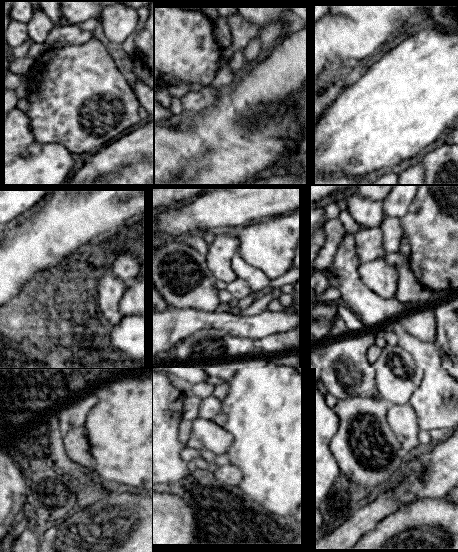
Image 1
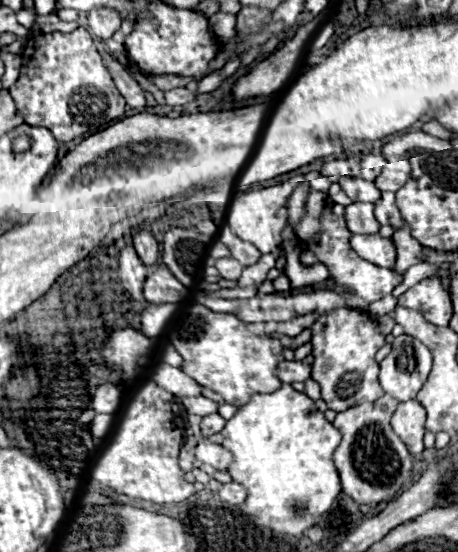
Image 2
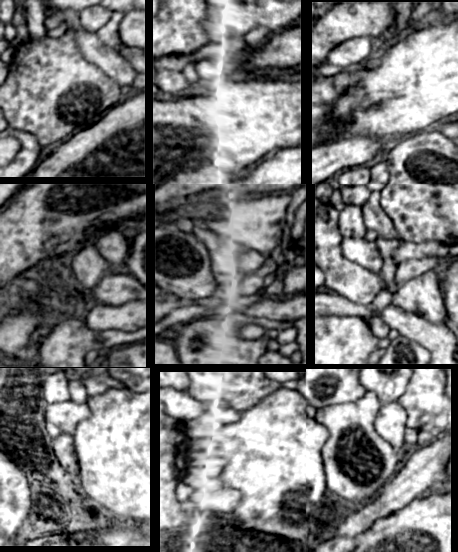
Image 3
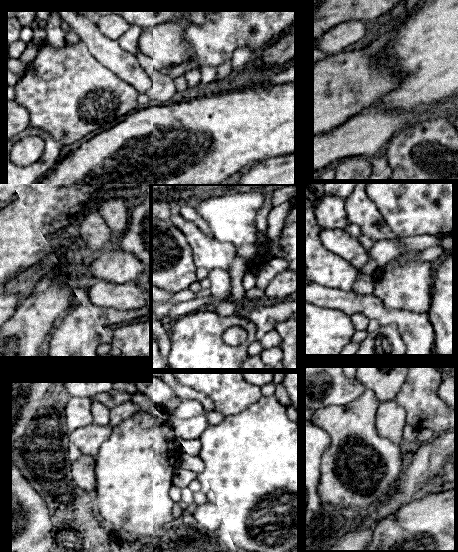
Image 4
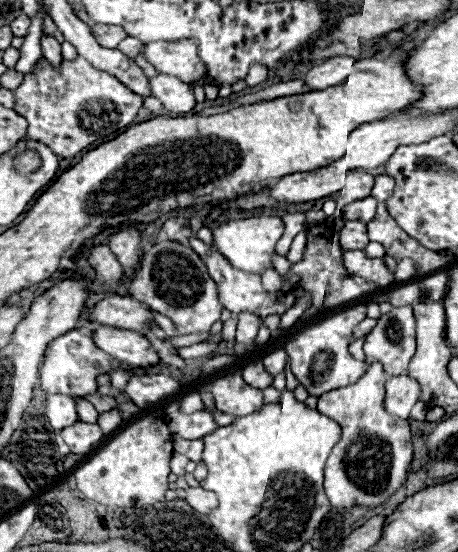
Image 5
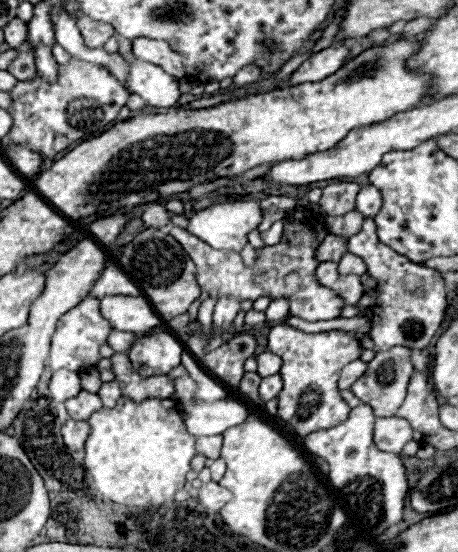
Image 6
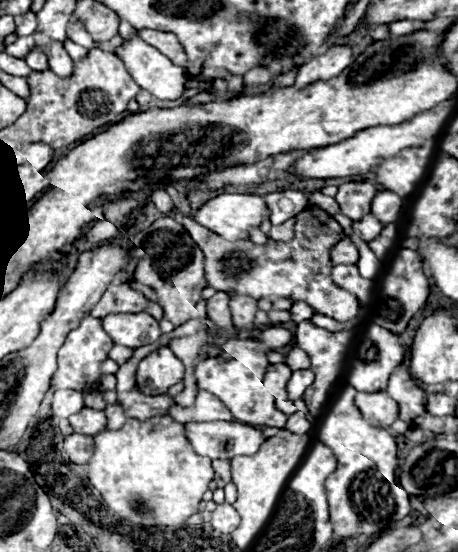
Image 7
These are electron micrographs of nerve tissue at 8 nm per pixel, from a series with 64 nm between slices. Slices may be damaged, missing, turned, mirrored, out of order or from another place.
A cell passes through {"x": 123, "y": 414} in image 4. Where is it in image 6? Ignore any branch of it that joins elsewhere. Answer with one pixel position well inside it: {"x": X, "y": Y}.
{"x": 111, "y": 392}

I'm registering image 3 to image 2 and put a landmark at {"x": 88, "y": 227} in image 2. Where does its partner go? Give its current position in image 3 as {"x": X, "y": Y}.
{"x": 41, "y": 235}

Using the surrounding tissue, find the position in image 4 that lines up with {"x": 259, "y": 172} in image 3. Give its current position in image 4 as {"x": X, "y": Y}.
{"x": 242, "y": 178}

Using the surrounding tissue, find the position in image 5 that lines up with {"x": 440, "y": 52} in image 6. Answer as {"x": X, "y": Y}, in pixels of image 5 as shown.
{"x": 448, "y": 57}

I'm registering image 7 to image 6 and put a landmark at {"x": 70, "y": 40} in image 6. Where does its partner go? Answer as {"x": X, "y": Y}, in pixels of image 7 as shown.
{"x": 78, "y": 28}

